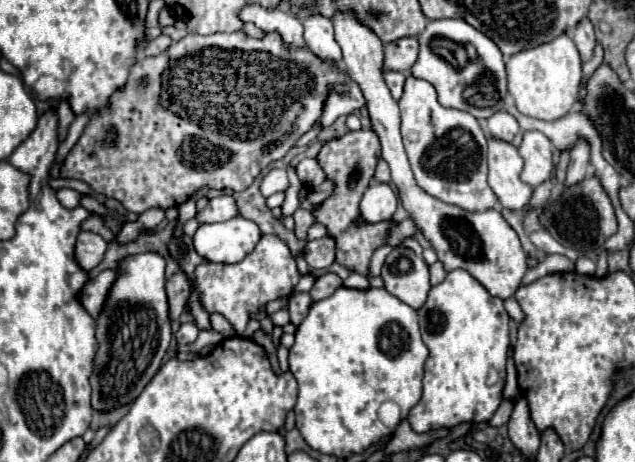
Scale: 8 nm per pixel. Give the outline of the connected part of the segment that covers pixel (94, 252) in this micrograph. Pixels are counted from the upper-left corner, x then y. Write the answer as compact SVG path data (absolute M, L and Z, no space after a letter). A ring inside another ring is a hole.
M82 231L78 235L78 243L76 243L76 261L80 263L82 269L92 271L98 263L102 263L104 253L106 253L106 241L90 231Z

